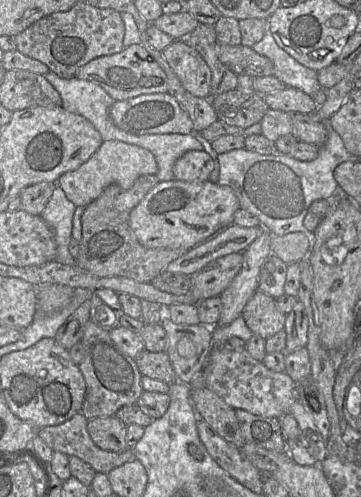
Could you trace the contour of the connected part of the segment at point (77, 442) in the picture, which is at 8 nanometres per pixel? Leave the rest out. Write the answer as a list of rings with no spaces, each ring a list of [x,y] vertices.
[[[78,412],[67,421],[45,426],[37,435],[53,450],[76,456],[96,472],[108,474],[112,469],[136,459],[133,449],[116,453],[99,448],[87,431],[88,420]]]

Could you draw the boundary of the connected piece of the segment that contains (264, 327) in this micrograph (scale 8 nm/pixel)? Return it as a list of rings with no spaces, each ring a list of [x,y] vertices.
[[[259,290],[247,302],[241,314],[251,332],[264,339],[284,329],[286,315],[279,310],[274,298]]]

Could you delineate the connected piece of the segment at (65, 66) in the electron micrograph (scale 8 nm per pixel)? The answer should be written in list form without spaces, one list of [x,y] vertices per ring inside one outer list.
[[[78,1],[70,10],[55,12],[32,23],[14,37],[17,50],[44,63],[60,78],[73,78],[92,59],[124,49],[125,25],[121,13]]]

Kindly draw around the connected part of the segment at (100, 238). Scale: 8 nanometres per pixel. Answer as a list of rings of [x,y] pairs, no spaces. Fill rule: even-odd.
[[[156,175],[140,176],[130,189],[111,184],[101,195],[85,207],[81,217],[82,240],[75,263],[99,277],[126,277],[139,283],[150,283],[174,260],[188,250],[170,248],[148,248],[134,236],[130,225],[130,212],[157,184]]]

